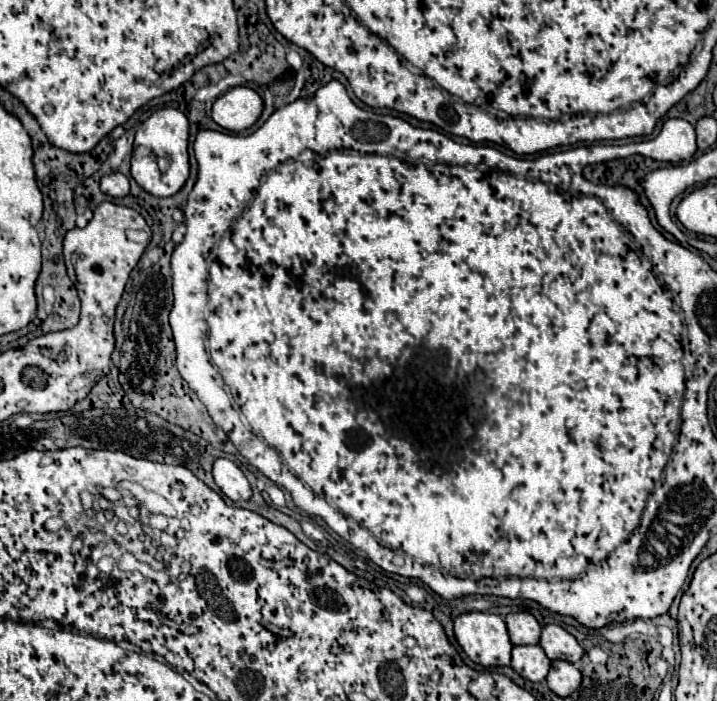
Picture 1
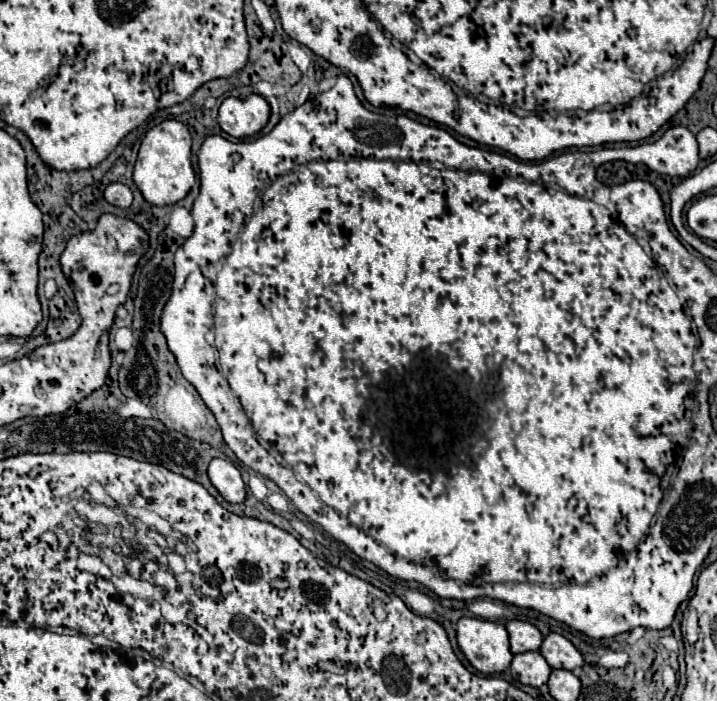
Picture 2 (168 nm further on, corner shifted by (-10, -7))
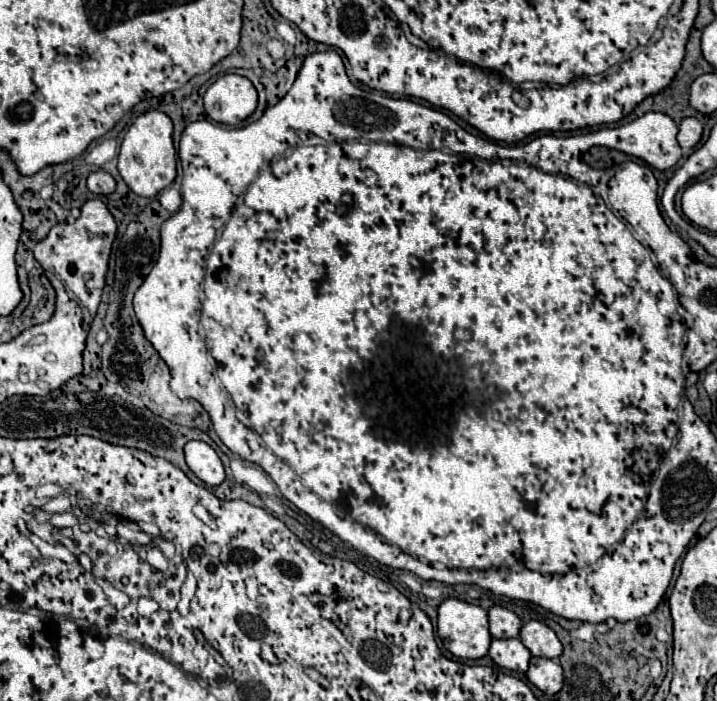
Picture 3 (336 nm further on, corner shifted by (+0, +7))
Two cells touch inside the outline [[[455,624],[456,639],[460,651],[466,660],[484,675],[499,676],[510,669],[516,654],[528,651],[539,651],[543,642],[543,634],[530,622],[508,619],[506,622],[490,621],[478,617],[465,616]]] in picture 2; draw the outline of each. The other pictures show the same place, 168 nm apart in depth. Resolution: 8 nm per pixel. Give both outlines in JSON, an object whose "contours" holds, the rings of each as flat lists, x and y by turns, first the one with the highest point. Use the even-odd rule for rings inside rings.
{"contours":[[[465,616,455,624,456,639,460,651,466,660,484,675,499,676,500,673,510,669,515,654,510,651,510,640,505,622,490,621,478,617]],[[508,619,505,622,510,640,510,651,513,654,521,652,539,651,543,642,543,634,530,622]]]}

